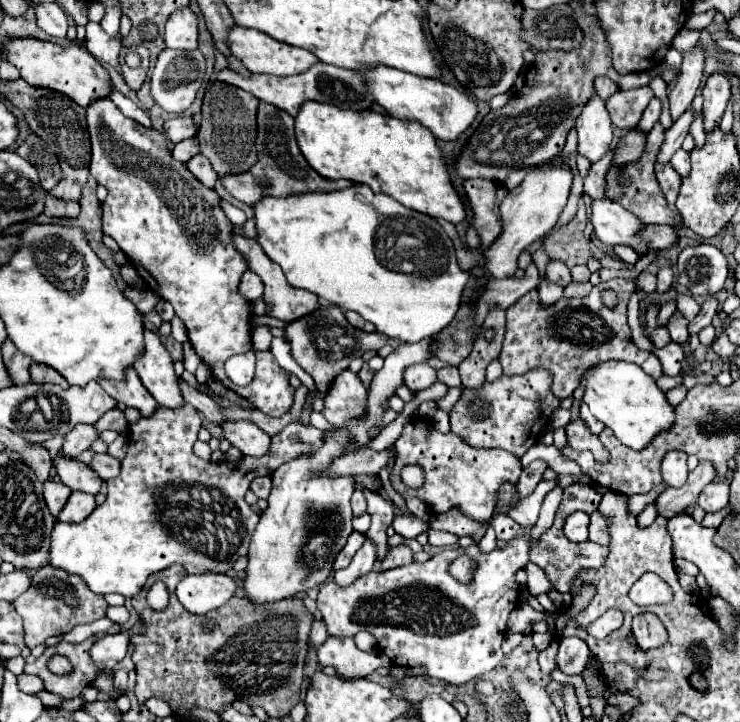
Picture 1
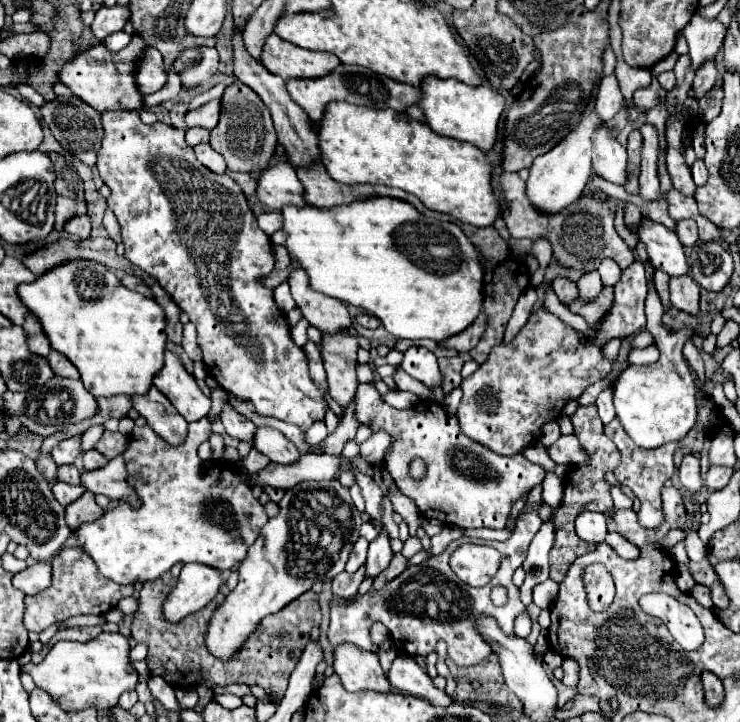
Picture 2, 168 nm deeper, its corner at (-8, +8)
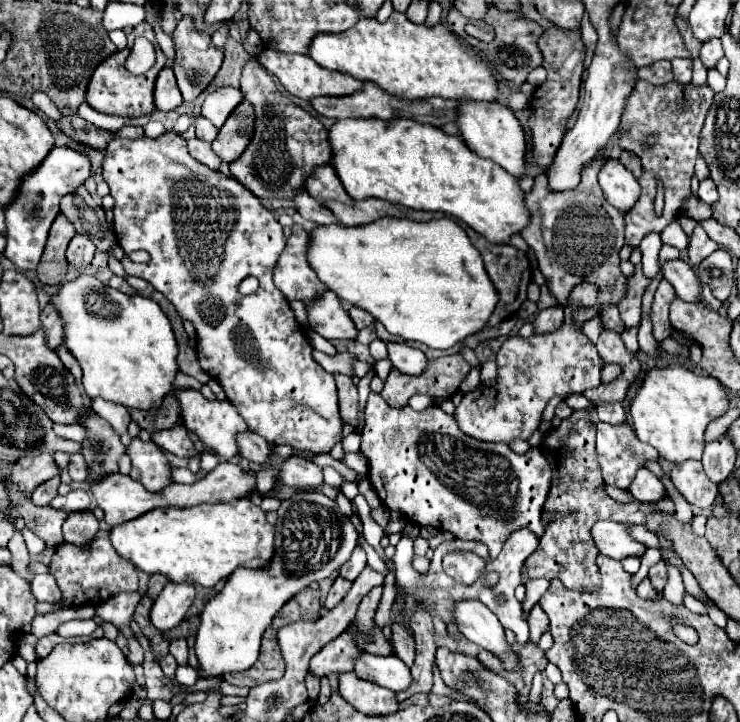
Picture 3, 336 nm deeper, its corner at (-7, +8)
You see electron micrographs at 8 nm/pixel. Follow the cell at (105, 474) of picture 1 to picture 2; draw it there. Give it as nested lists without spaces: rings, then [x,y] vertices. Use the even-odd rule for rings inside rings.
[[[88,450],[84,452],[84,468],[86,470],[96,470],[108,464],[108,458],[104,454],[100,454],[98,450]]]

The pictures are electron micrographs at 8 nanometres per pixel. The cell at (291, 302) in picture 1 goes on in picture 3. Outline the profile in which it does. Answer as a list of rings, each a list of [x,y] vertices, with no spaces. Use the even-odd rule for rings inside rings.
[[[325,292],[321,300],[313,302],[307,306],[309,314],[309,324],[311,328],[327,336],[329,340],[355,340],[357,338],[357,328],[349,314],[341,308],[339,298],[333,292]]]

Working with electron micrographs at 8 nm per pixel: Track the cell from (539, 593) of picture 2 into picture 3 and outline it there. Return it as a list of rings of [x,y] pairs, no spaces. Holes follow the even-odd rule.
[[[539,604],[531,610],[527,624],[529,624],[529,642],[531,642],[531,644],[537,644],[539,638],[541,638],[545,632],[549,632],[549,618],[547,618],[547,614],[541,610]]]

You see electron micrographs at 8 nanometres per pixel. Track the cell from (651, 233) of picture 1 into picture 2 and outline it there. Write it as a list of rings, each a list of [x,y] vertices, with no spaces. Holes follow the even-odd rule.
[[[680,220],[676,224],[676,234],[684,246],[692,246],[698,240],[698,228],[694,220]]]

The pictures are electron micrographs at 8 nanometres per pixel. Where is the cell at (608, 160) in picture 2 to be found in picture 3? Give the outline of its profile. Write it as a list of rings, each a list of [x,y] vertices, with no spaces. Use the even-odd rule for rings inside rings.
[[[607,160],[607,164],[599,172],[599,186],[605,200],[623,214],[627,214],[635,206],[641,194],[639,182],[619,160]]]

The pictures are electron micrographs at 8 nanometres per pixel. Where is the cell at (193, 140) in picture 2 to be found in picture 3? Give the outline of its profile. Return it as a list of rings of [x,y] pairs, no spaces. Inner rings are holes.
[[[199,116],[197,120],[195,120],[195,128],[197,128],[197,138],[201,138],[201,140],[205,140],[205,142],[213,142],[215,138],[217,138],[217,132],[219,132],[219,128],[215,128],[207,118],[203,118],[203,116]]]

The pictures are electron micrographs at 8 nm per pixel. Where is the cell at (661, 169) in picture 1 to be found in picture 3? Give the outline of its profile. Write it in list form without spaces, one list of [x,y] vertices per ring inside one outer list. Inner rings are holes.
[[[691,196],[691,198],[683,204],[681,214],[691,216],[691,218],[695,218],[695,220],[707,220],[707,218],[711,218],[713,212],[711,212],[711,206],[707,206],[705,202],[701,202],[697,196]]]

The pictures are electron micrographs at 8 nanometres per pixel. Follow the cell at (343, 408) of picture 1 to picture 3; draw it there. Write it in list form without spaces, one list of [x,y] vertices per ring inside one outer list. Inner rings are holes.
[[[371,392],[369,398],[367,398],[367,406],[365,406],[365,428],[361,432],[361,452],[369,458],[369,482],[373,484],[377,496],[381,498],[383,506],[389,508],[389,510],[399,510],[403,512],[411,522],[419,524],[419,526],[433,526],[437,530],[445,530],[445,532],[451,532],[453,536],[461,538],[461,540],[477,540],[477,542],[483,542],[487,548],[489,548],[489,556],[495,558],[507,536],[511,536],[511,532],[517,532],[519,528],[531,528],[531,532],[535,532],[539,538],[543,536],[543,526],[541,526],[541,508],[543,508],[543,502],[549,494],[549,486],[551,486],[551,466],[547,462],[547,458],[539,452],[539,448],[531,448],[529,452],[525,454],[515,454],[507,444],[491,444],[491,442],[481,442],[481,440],[475,440],[467,434],[463,434],[459,428],[457,428],[457,422],[453,416],[445,414],[439,406],[429,406],[421,412],[415,412],[413,408],[405,406],[405,408],[391,408],[379,394]]]

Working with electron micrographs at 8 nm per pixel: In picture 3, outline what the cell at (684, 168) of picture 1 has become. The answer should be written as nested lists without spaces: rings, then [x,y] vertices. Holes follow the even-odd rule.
[[[707,178],[707,180],[703,180],[701,184],[699,184],[699,198],[705,202],[705,204],[709,204],[709,206],[713,206],[715,204],[715,200],[719,198],[719,194],[717,194],[717,188],[715,188],[715,184],[713,184],[713,180],[711,178]]]

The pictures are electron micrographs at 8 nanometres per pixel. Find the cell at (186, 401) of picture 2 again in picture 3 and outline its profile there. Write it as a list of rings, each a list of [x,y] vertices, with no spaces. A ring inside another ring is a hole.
[[[179,390],[175,392],[181,408],[183,408],[183,424],[189,432],[197,434],[199,440],[205,444],[205,448],[225,460],[233,458],[239,454],[239,446],[237,446],[237,434],[239,432],[247,432],[249,426],[247,422],[243,420],[243,416],[239,416],[239,412],[235,412],[235,406],[229,404],[227,400],[225,402],[219,402],[219,400],[213,400],[209,402],[207,398],[203,398],[201,392],[195,392],[195,390]]]

